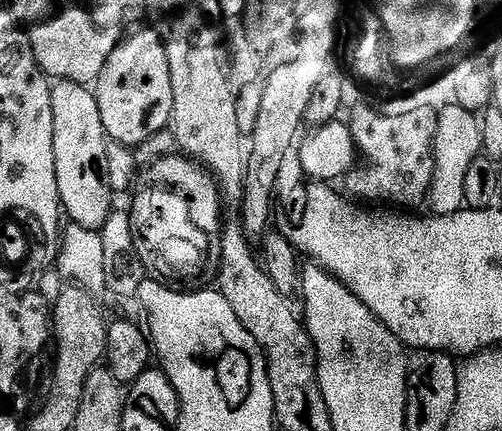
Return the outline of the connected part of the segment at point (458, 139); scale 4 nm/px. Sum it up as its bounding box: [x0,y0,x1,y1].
[430,105,482,215]

